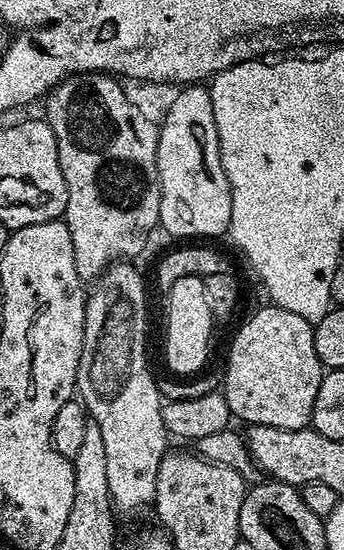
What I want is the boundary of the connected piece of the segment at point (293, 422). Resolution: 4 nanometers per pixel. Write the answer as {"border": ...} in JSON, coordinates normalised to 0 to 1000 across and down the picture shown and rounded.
{"border":[[[785,553],[735,565],[692,595],[666,627],[648,713],[669,753],[712,765],[715,775],[881,780],[907,767],[936,684],[939,665],[927,645],[916,645],[904,585]]]}

